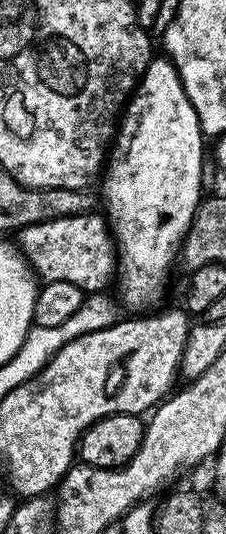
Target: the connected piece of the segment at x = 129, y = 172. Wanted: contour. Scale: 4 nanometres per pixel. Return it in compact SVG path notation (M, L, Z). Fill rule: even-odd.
M167 58L160 59L150 59L148 66L146 66L144 74L142 74L127 107L124 109L123 115L120 117L119 127L111 145L111 155L103 168L103 180L105 176L105 209L103 209L103 212L107 217L107 223L111 229L111 235L117 250L117 272L119 275L115 280L115 288L117 284L118 290L121 291L122 301L120 300L120 303L122 305L125 303L129 308L137 308L133 310L153 310L160 305L157 303L165 296L165 279L169 276L169 267L172 266L173 260L175 264L178 259L182 243L193 221L193 216L197 213L197 207L200 206L203 199L203 193L201 193L201 163L205 160L206 141L201 134L199 118L195 114L195 106L191 106L191 102L183 90L177 67Z

